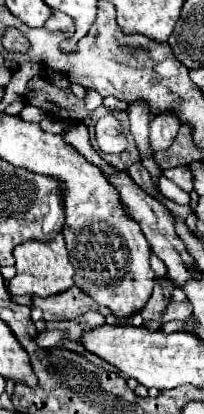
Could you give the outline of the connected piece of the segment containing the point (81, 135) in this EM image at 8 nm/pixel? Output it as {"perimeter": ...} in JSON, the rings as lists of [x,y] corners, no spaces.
{"perimeter":[[[77,123],[72,129],[65,131],[62,138],[65,142],[71,144],[76,150],[81,152],[89,162],[98,166],[105,175],[110,176],[114,174],[117,169],[103,160],[90,145],[87,128],[84,124]]]}

